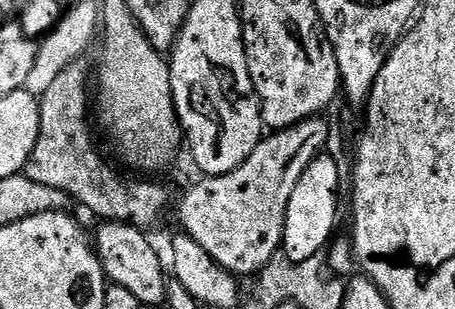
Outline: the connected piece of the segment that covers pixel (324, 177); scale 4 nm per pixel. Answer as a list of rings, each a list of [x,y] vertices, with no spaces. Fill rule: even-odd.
[[[322,153],[299,177],[295,193],[287,205],[283,252],[291,261],[301,263],[322,254],[334,238],[337,227],[337,194],[341,191],[341,167],[328,153]]]

